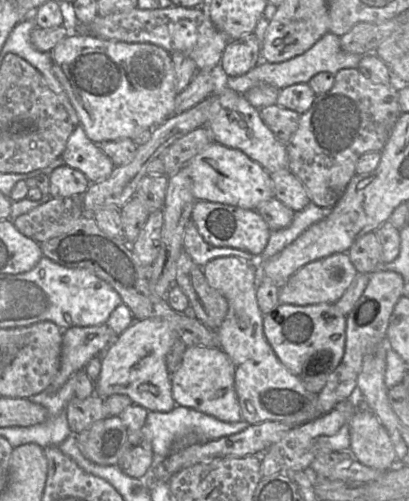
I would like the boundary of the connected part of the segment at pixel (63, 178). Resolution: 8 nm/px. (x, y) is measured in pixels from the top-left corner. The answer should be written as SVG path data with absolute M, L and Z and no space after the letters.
M67 165L54 169L49 180L52 198L83 195L91 184L82 172Z

